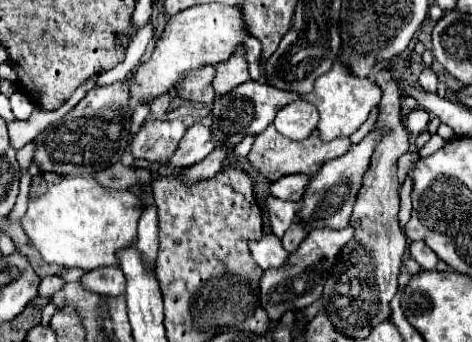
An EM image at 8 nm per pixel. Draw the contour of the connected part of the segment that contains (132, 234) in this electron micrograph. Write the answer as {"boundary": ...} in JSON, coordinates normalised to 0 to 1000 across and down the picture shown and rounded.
{"boundary":[[[138,520],[104,556],[61,585],[44,655],[95,766],[201,789],[214,778],[252,778],[248,737],[290,702],[290,637],[299,632],[299,579],[273,556],[231,556],[184,520]]]}

